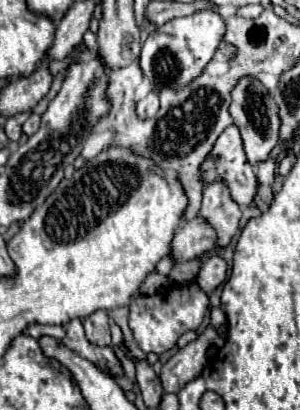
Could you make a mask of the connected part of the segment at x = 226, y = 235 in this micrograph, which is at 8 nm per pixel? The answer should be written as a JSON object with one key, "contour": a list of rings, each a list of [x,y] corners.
{"contour":[[[219,181],[203,189],[203,205],[199,215],[215,229],[217,233],[215,247],[225,249],[239,229],[241,209],[239,205],[235,205],[235,201],[231,201],[231,197],[227,197],[227,189],[223,189]]]}

